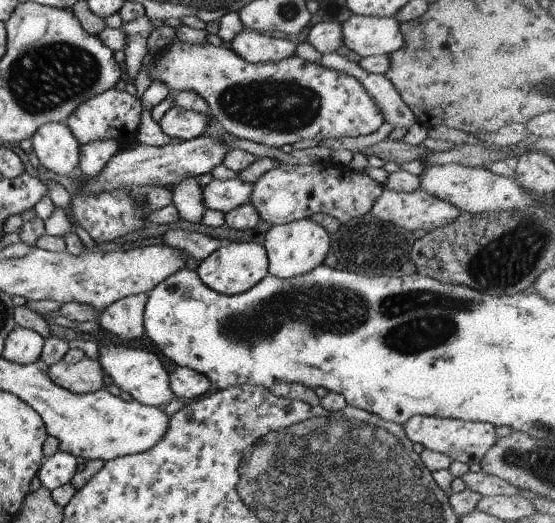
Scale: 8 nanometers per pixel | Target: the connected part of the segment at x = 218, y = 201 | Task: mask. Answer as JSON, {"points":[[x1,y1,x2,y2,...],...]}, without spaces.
{"points":[[238,178,230,180,210,179,201,190,202,202,207,210,229,213,238,206,251,204,254,186]]}

